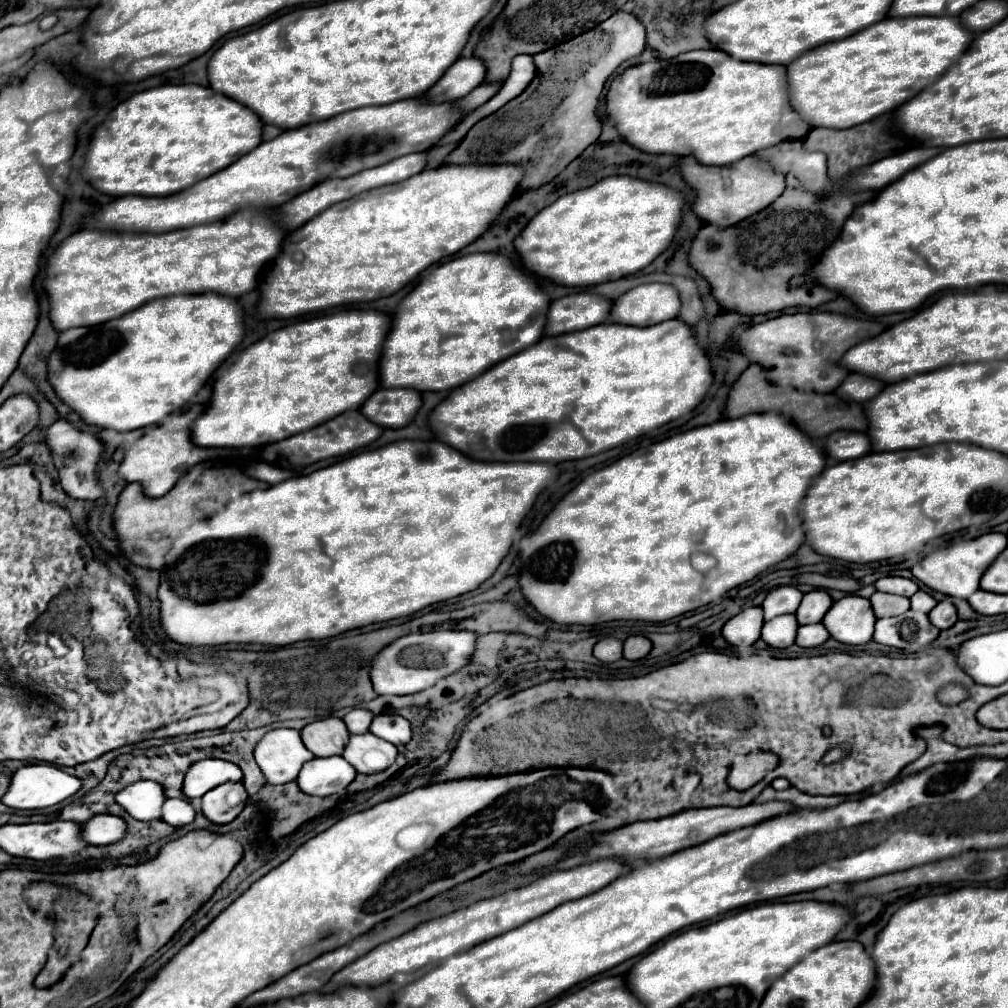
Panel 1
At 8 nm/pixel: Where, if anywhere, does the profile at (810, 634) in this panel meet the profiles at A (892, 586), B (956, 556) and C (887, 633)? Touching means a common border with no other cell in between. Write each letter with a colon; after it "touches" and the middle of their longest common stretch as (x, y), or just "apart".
A: apart
B: apart
C: apart

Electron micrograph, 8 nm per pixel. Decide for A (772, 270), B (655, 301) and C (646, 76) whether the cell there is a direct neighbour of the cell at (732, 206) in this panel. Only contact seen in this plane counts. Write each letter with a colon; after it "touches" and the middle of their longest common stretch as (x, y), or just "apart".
A: touches (750, 215)
B: apart
C: touches (713, 165)

